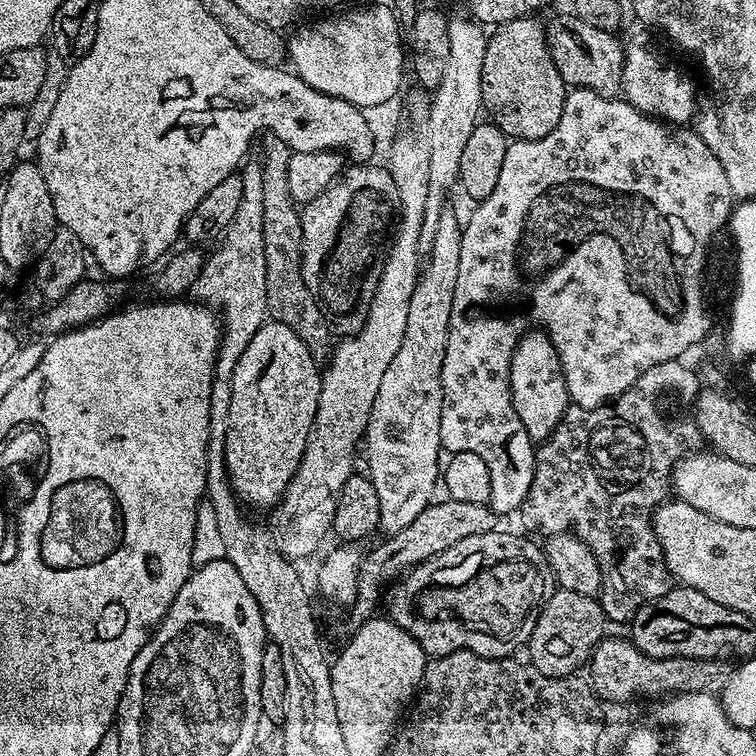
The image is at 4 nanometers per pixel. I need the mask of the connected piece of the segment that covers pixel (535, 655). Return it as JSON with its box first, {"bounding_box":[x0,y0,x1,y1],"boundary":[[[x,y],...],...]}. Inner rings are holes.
{"bounding_box":[526,588,606,676],"boundary":[[[560,588],[541,608],[532,636],[526,645],[526,652],[532,655],[530,657],[532,667],[547,676],[571,676],[579,673],[580,667],[583,664],[585,667],[591,661],[592,651],[596,649],[596,645],[605,639],[604,624],[606,625],[606,617],[599,599],[586,594],[574,594],[574,590]]]}

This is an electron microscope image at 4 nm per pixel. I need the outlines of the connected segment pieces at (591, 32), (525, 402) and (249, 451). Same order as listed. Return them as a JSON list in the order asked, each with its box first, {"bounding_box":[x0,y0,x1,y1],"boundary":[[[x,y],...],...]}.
[{"bounding_box":[546,14,625,99],"boundary":[[[574,14],[554,19],[546,26],[548,49],[565,87],[592,89],[600,97],[615,99],[621,93],[622,70],[624,69],[625,45],[620,45],[618,36],[592,26],[587,26]]]},{"bounding_box":[510,330,570,442],"boundary":[[[529,330],[521,336],[510,362],[510,390],[516,416],[522,418],[522,426],[526,426],[526,434],[534,442],[548,440],[558,426],[562,414],[570,406],[570,397],[566,378],[562,370],[562,362],[558,358],[558,350],[550,342],[550,338],[543,331]]]},{"bounding_box":[224,319,321,509],"boundary":[[[273,319],[265,322],[258,334],[250,338],[250,346],[242,350],[242,358],[238,358],[238,366],[234,366],[224,461],[232,491],[249,509],[274,509],[288,489],[288,483],[294,478],[302,462],[306,442],[312,437],[321,375],[318,361],[310,354],[310,350],[306,350],[306,342],[302,342],[302,338],[298,338],[290,326],[282,326]]]}]

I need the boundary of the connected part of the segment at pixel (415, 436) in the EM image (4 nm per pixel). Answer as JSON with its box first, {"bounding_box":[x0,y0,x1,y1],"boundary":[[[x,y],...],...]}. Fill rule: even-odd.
{"bounding_box":[366,210,461,534],"boundary":[[[451,210],[441,212],[434,242],[432,247],[427,249],[426,259],[420,268],[414,298],[410,298],[410,314],[406,314],[406,334],[402,334],[402,346],[398,346],[394,362],[390,362],[386,369],[386,375],[378,386],[378,395],[374,397],[374,406],[370,410],[366,433],[366,457],[369,462],[367,477],[372,481],[374,490],[378,490],[379,531],[384,534],[406,530],[406,526],[410,526],[410,522],[414,522],[414,518],[418,518],[418,514],[422,514],[422,510],[426,510],[426,506],[433,503],[436,481],[442,476],[442,366],[446,358],[450,310],[454,306],[454,290],[458,286],[461,231],[461,217],[459,220]]]}

